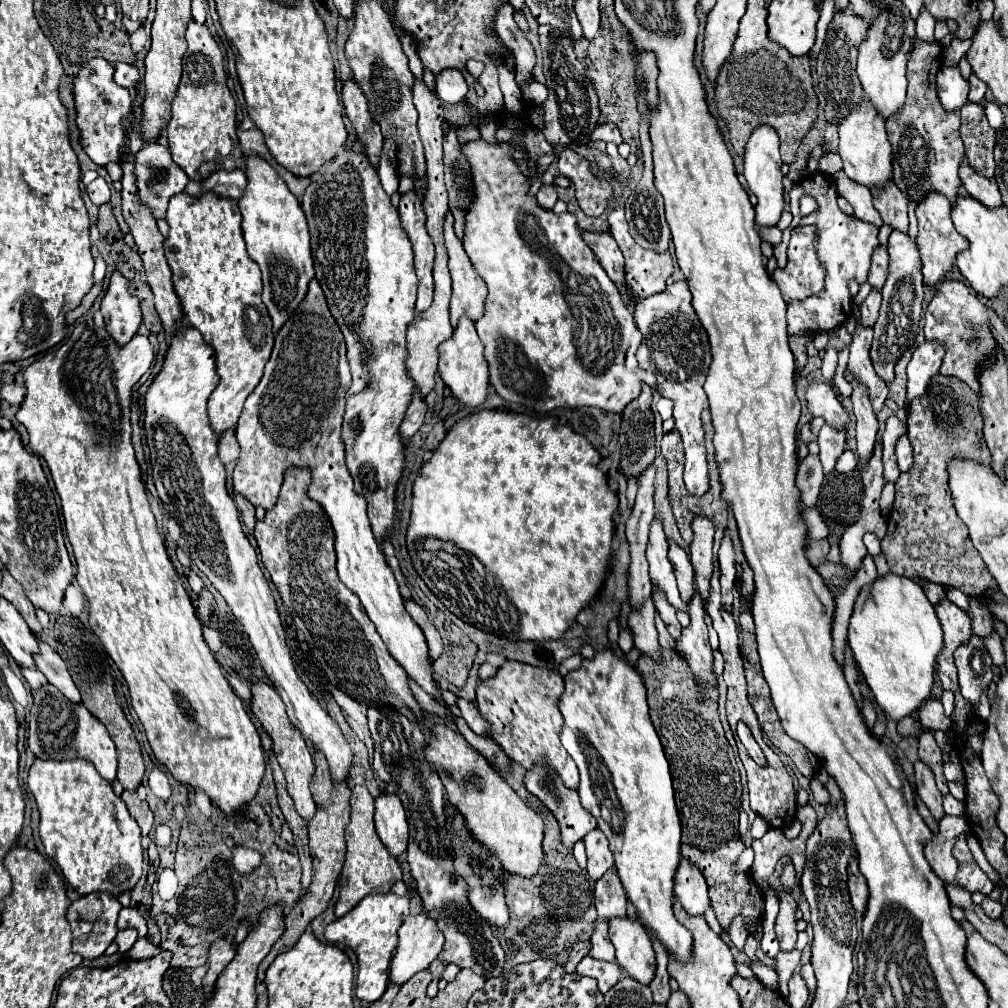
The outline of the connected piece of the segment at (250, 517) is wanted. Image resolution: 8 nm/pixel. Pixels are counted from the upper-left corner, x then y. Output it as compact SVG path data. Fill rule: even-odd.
M236 494L236 506L238 506L238 510L242 512L242 520L244 520L246 528L252 530L252 528L254 528L254 522L256 522L254 506L252 506L248 500L244 500L244 496L240 496L240 494Z

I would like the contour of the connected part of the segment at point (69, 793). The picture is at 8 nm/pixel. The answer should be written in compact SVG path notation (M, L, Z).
M34 760L28 772L28 788L36 798L40 812L40 838L46 855L60 866L66 882L80 894L110 892L118 896L136 886L142 876L142 844L140 828L130 816L120 796L112 792L112 786L96 772L88 760Z

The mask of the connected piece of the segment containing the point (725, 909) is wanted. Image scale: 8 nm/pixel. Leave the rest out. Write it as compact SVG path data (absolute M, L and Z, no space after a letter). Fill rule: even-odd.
M662 650L660 664L648 656L640 656L636 670L644 680L650 718L662 740L674 778L674 794L682 820L682 858L694 860L704 874L712 910L726 932L736 916L744 920L746 928L760 924L764 920L764 892L752 882L750 870L732 872L746 848L738 834L742 786L732 748L718 720L718 690L712 690L710 700L700 704L690 666L674 650Z

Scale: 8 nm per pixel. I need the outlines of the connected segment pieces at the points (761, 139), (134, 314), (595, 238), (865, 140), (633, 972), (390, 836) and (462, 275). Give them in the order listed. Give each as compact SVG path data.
M758 126L756 132L752 132L748 144L746 144L746 154L744 154L744 178L748 182L750 192L758 198L756 204L756 226L758 228L770 228L776 226L782 212L784 212L784 174L782 174L782 160L778 152L780 140L778 134L770 126Z
M114 270L100 310L108 324L108 332L118 344L126 344L136 334L142 322L138 304L138 298L130 292L130 280L120 270Z
M582 230L582 238L592 248L606 274L618 284L624 304L628 308L634 308L636 304L632 304L632 296L628 296L628 288L624 288L624 256L616 240L606 232L586 232L586 230Z
M864 100L860 108L852 108L850 114L838 126L838 154L844 162L844 172L850 180L868 188L884 188L892 180L892 148L886 138L884 122L886 120L876 112L876 108L868 100Z
M628 916L612 918L608 924L608 936L616 948L618 964L640 984L650 984L656 970L656 958L646 928Z
M382 792L376 798L376 832L392 856L400 856L408 846L408 820L396 794Z
M448 214L444 222L444 244L448 250L448 268L452 274L452 302L450 316L452 326L456 328L456 320L460 316L468 316L472 322L484 316L484 300L486 300L486 284L476 276L470 258L466 256L462 242L456 238L452 228L452 214Z

